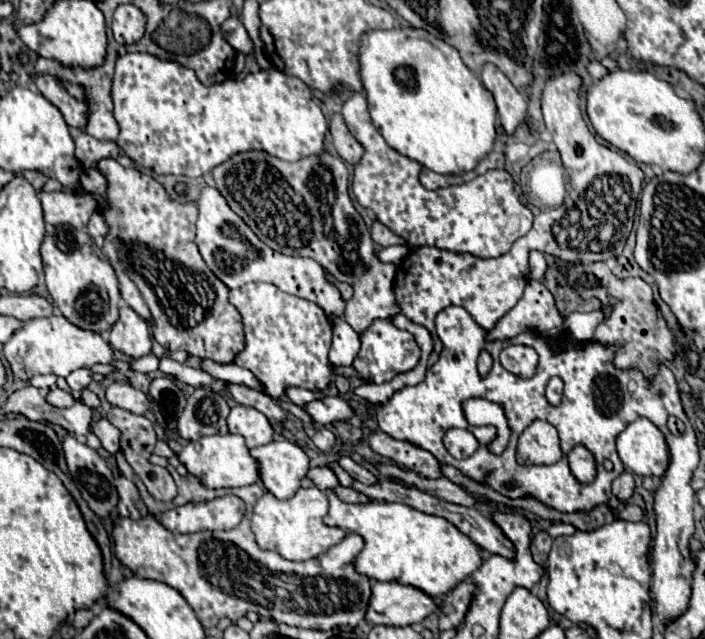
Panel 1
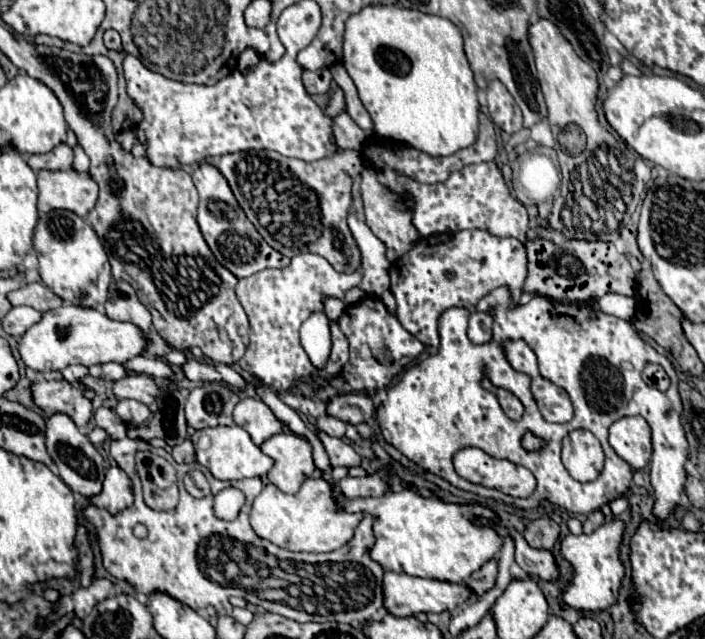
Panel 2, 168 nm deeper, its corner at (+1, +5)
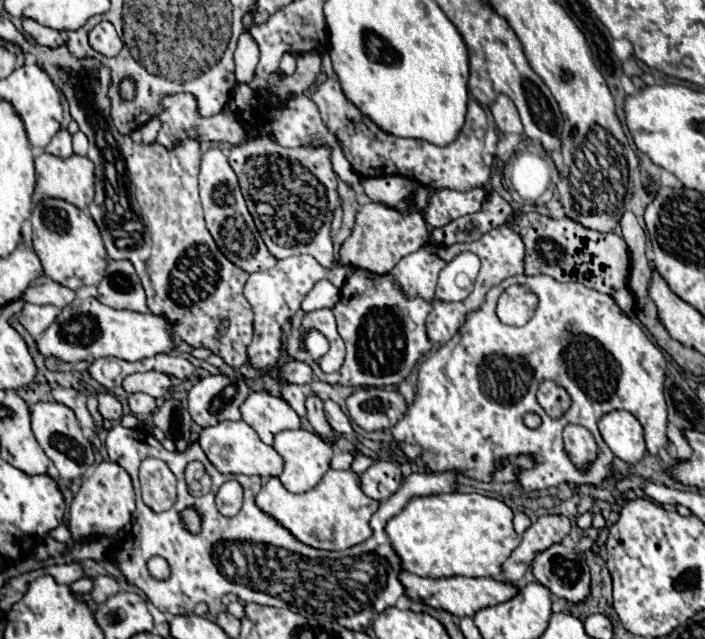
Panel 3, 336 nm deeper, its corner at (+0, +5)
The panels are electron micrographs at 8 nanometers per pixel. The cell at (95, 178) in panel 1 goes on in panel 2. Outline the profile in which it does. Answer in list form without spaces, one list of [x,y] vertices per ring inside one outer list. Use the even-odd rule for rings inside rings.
[[[77,143],[75,145],[75,159],[73,159],[73,167],[77,169],[77,171],[89,171],[89,159],[87,159],[87,155],[85,155],[85,151],[83,151],[83,147]]]

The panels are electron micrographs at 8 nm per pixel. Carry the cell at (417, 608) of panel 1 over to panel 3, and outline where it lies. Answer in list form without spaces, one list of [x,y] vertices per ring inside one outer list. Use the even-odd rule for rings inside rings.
[[[400,571],[400,583],[406,589],[406,597],[410,597],[412,601],[420,601],[424,605],[430,605],[434,609],[444,609],[456,617],[472,617],[476,611],[488,607],[488,605],[496,605],[496,603],[504,603],[508,601],[512,595],[516,595],[516,587],[502,583],[502,581],[494,581],[488,577],[444,577],[444,579],[426,579],[426,577],[418,577],[412,575],[408,571]]]

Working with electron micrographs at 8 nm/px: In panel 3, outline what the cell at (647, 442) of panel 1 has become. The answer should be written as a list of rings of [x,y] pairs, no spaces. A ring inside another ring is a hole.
[[[612,411],[600,419],[598,429],[602,433],[602,439],[618,459],[626,463],[638,463],[644,457],[644,431],[640,421],[632,413]]]

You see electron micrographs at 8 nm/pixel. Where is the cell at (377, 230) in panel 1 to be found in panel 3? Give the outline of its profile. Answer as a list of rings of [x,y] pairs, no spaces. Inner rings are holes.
[[[414,185],[412,191],[412,211],[400,213],[384,203],[370,202],[356,213],[354,233],[346,239],[340,249],[340,263],[354,265],[360,269],[370,269],[374,273],[390,273],[392,267],[412,251],[420,249],[428,241],[428,229],[422,219],[422,209],[428,203],[428,191],[422,185]]]

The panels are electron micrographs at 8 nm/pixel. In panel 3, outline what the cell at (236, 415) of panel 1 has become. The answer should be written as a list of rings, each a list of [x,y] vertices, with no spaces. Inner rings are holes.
[[[252,391],[240,405],[240,413],[266,445],[272,445],[274,435],[280,431],[300,429],[300,417],[294,409],[284,399],[274,397],[268,391]]]

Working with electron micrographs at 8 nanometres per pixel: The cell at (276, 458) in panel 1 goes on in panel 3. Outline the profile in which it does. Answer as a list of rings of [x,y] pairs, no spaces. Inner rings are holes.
[[[296,429],[296,431],[282,431],[274,437],[274,445],[272,445],[284,459],[284,471],[278,477],[282,481],[282,485],[292,491],[292,493],[306,493],[308,489],[312,489],[322,475],[330,469],[330,459],[332,459],[332,445],[324,443],[316,433],[304,431],[304,429]]]

